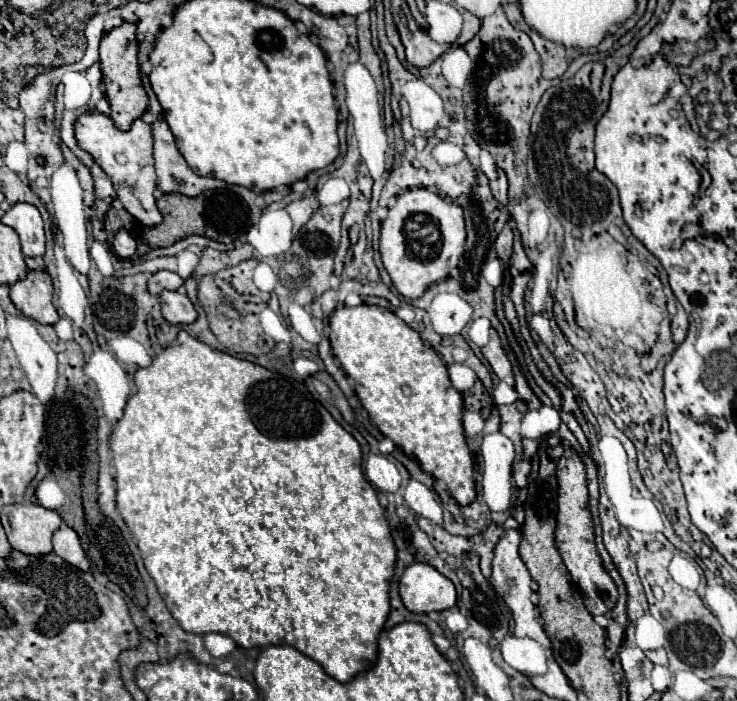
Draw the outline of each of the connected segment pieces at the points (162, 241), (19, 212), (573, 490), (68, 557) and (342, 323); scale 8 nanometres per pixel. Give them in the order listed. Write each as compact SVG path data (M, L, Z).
M163 194L159 198L159 206L169 206L169 212L163 216L163 222L159 226L153 228L145 228L141 222L137 222L133 216L129 216L125 210L117 210L117 208L109 208L107 216L105 216L105 230L109 234L109 240L113 238L113 234L119 228L127 228L135 238L137 238L137 256L145 256L149 250L153 248L161 248L161 246L171 246L177 240L191 236L191 234L205 234L205 220L203 220L203 206L205 206L205 196L197 196L197 198L189 198L183 194Z
M25 202L13 204L5 212L1 222L11 226L19 234L25 256L37 258L45 254L45 230L43 230L43 220L37 206L25 204Z
M567 448L563 458L557 464L557 478L559 478L559 498L557 498L557 530L555 530L555 544L557 550L577 584L577 588L583 592L585 606L593 616L607 614L615 608L619 592L613 582L613 578L603 568L601 556L595 546L595 534L593 534L593 518L589 512L589 492L587 492L587 476L585 466L579 454L573 448Z
M61 524L61 528L53 534L53 552L57 556L61 556L65 562L69 562L71 566L75 566L83 572L89 570L89 560L81 548L79 536L67 524Z
M361 304L355 308L341 306L329 318L329 340L333 354L339 358L343 370L355 380L355 392L369 412L371 422L391 438L407 456L419 460L421 468L435 478L443 480L451 496L467 506L475 500L475 480L473 480L473 456L469 452L465 432L463 432L463 396L451 386L447 366L441 356L421 340L421 336L409 328L391 310L381 306Z

